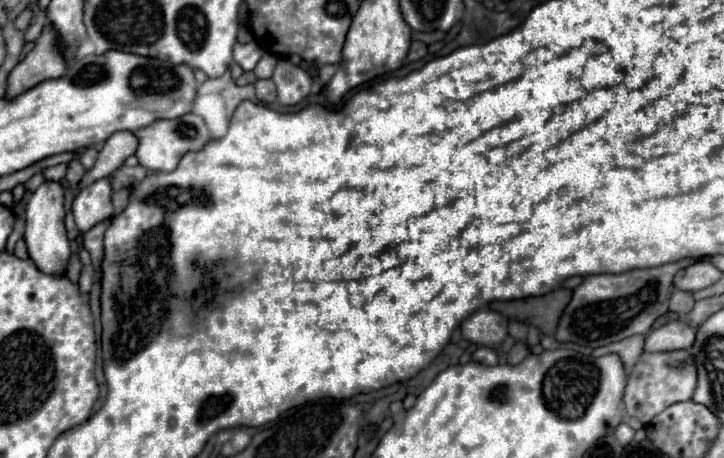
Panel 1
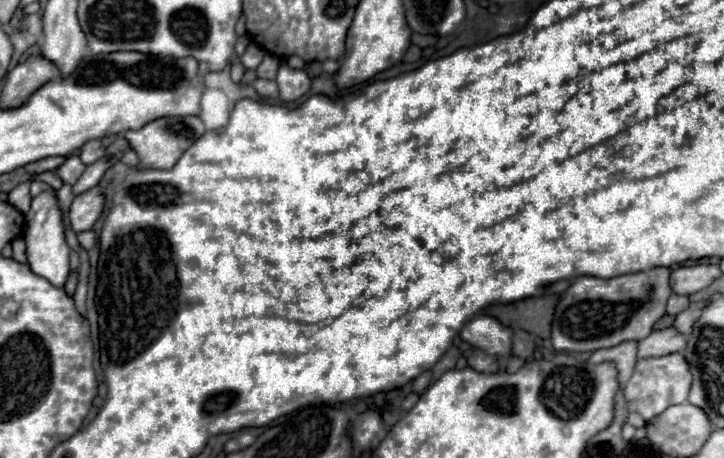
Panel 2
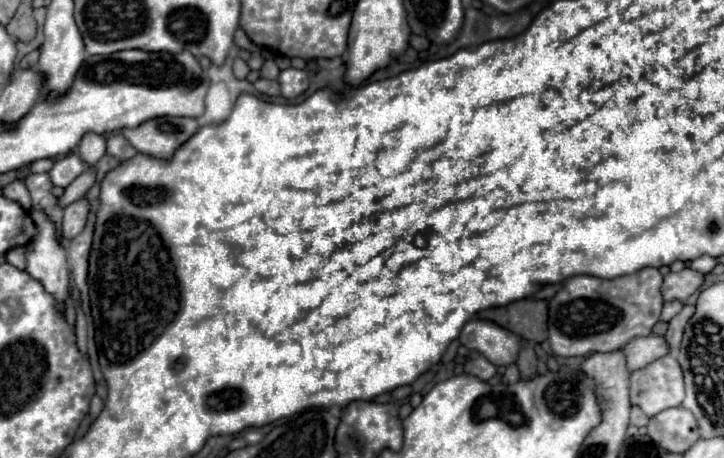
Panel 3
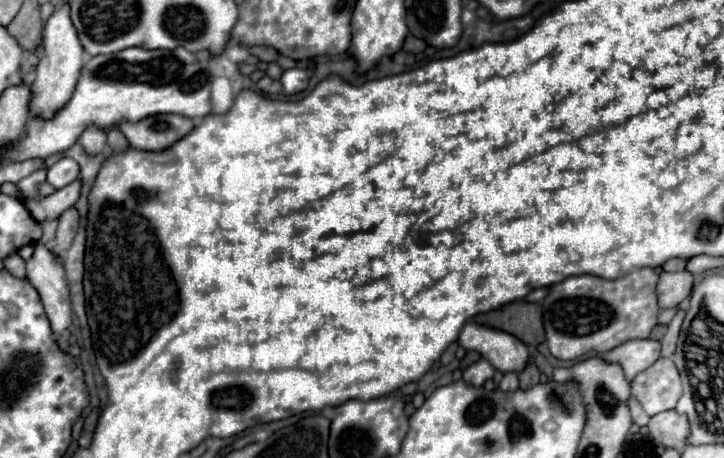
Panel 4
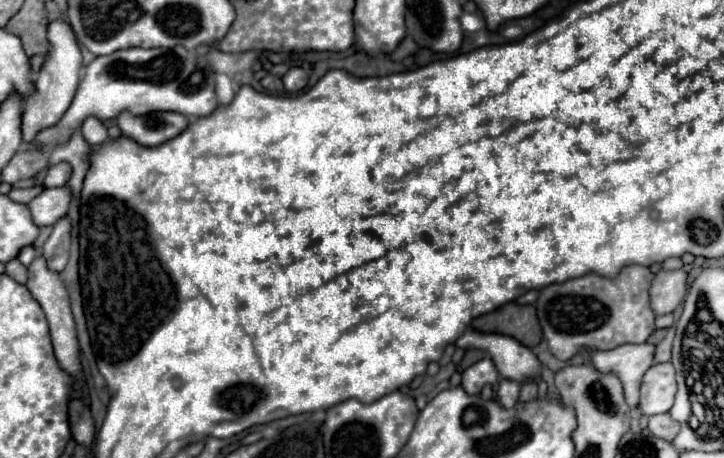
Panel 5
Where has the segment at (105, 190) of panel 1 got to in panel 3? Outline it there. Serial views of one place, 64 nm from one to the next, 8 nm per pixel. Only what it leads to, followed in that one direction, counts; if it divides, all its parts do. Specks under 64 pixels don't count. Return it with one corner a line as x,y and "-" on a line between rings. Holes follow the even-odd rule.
80,198
72,204
68,204
64,208
64,220
62,220
62,236
66,240
72,240
76,238
84,226
86,226
86,220
88,220
88,214
90,214
90,202
86,198

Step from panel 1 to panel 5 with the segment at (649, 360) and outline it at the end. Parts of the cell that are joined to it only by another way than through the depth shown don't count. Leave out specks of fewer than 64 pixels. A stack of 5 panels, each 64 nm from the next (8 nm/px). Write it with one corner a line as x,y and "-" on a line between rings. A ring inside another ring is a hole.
672,362
654,364
646,370
640,384
640,408
644,414
668,412
676,396
676,372

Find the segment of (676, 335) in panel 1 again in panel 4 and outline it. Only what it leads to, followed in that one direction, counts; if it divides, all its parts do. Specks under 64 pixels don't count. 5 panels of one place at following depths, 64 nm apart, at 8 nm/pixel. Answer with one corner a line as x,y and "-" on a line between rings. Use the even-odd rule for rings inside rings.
628,340
620,348
614,348
612,352
600,354
604,360
618,362
624,368
624,374
628,380
636,376
636,372
642,372
644,368
652,366
660,358
660,342
658,340

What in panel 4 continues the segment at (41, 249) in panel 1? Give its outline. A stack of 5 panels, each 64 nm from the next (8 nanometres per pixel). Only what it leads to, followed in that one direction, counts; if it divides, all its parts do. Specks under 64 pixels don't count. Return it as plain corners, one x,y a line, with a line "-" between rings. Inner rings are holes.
36,242
34,254
26,260
26,270
26,278
40,292
54,330
62,336
62,342
68,344
68,326
72,322
72,310
62,258
54,254
48,244

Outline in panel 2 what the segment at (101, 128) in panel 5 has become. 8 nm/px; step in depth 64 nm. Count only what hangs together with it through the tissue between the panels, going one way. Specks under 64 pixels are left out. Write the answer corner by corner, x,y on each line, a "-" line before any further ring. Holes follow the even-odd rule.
90,140
80,148
80,160
84,164
94,164
102,154
104,154
104,148
98,140

